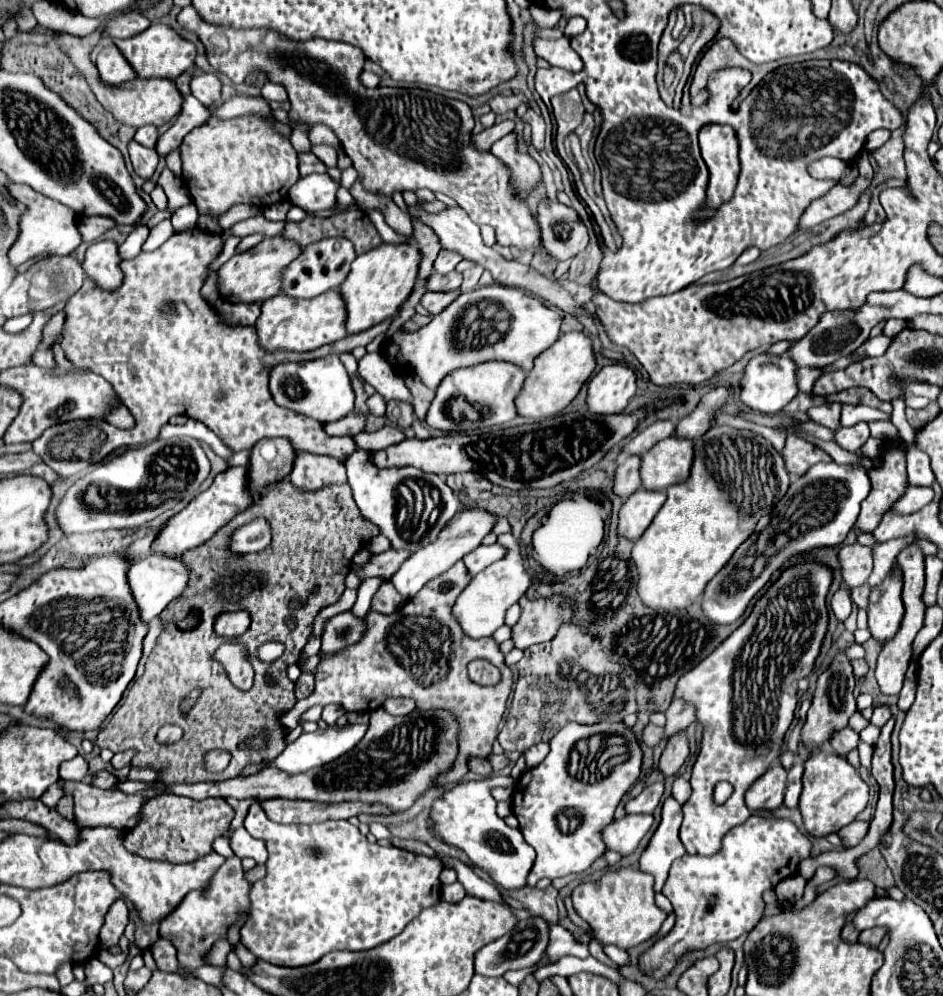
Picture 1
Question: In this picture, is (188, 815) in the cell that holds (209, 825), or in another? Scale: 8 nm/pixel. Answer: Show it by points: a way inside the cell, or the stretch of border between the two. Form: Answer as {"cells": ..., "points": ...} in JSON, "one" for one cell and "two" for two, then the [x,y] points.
{"cells":"one","points":[[206,829]]}

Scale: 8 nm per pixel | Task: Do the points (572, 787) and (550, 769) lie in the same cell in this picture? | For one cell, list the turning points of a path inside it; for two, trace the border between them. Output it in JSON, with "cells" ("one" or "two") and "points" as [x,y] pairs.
{"cells":"one","points":[[558,787]]}

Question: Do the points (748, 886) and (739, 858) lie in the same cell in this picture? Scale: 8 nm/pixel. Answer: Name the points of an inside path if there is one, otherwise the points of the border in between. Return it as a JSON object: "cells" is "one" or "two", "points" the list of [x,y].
{"cells":"one","points":[[745,872]]}

